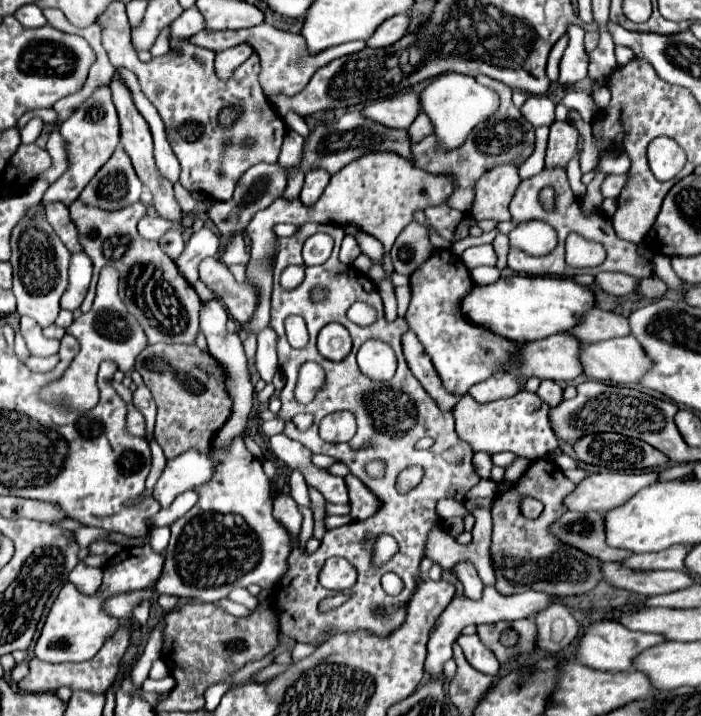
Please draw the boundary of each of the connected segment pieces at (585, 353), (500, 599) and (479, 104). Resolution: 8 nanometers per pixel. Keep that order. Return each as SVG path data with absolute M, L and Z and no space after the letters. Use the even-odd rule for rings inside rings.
M634 336L584 344L578 358L586 378L610 384L634 384L650 368Z
M486 586L482 592L480 600L472 600L468 596L454 596L446 610L440 614L432 632L430 632L430 642L428 642L428 656L426 656L426 670L432 676L442 676L442 664L452 658L452 644L460 636L460 630L469 625L494 624L500 620L520 620L520 618L530 618L542 606L550 606L550 602L556 602L556 596L546 596L542 592L522 592L522 594L512 594L512 596L502 596L494 586Z
M446 72L434 78L422 92L420 92L420 112L424 112L434 128L434 136L438 140L438 150L456 150L468 138L468 134L484 120L494 116L500 106L500 98L494 90L478 84L472 76Z

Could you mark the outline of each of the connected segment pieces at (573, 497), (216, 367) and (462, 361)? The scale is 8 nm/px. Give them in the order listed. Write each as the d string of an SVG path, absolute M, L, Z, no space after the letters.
M652 472L652 474L590 474L586 476L580 484L576 484L574 492L570 492L564 500L564 506L568 510L574 510L574 512L606 512L610 508L616 508L620 504L624 504L626 500L630 500L638 490L642 490L644 486L656 482L658 474Z
M148 344L138 354L134 368L142 374L144 384L150 388L158 406L154 436L164 450L166 460L188 450L206 452L214 434L222 428L232 410L222 364L196 344Z
M440 250L440 254L434 252L410 274L412 300L404 318L408 328L418 336L426 354L434 362L442 386L456 396L464 396L470 386L500 372L500 364L508 362L510 354L516 350L514 342L486 328L470 324L460 316L458 304L462 296L472 290L472 286L474 282L468 268L450 250Z

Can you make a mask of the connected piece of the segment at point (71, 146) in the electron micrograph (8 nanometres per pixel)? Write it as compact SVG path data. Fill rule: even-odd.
M98 88L62 126L60 134L66 142L66 154L68 154L68 170L54 182L44 194L44 202L64 202L66 206L74 202L84 186L92 180L92 176L106 164L106 160L112 156L114 148L120 142L120 124L118 114L114 110L110 88Z

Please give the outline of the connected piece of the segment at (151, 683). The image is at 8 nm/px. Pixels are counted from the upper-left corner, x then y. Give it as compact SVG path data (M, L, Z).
M168 674L166 678L162 678L162 680L152 680L152 678L148 678L148 680L144 680L144 690L148 690L148 692L164 692L164 694L168 694L172 688L174 688L174 678Z

